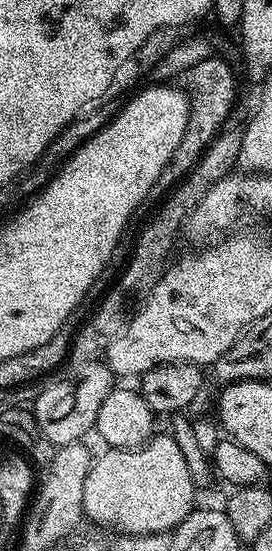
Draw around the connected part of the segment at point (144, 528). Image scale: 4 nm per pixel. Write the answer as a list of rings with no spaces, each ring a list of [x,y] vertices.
[[[170,433],[155,434],[149,443],[135,451],[103,450],[103,455],[95,458],[90,464],[90,472],[84,481],[83,516],[114,533],[124,535],[160,534],[173,532],[195,510],[194,494],[196,488],[192,474],[188,471],[180,448]]]

